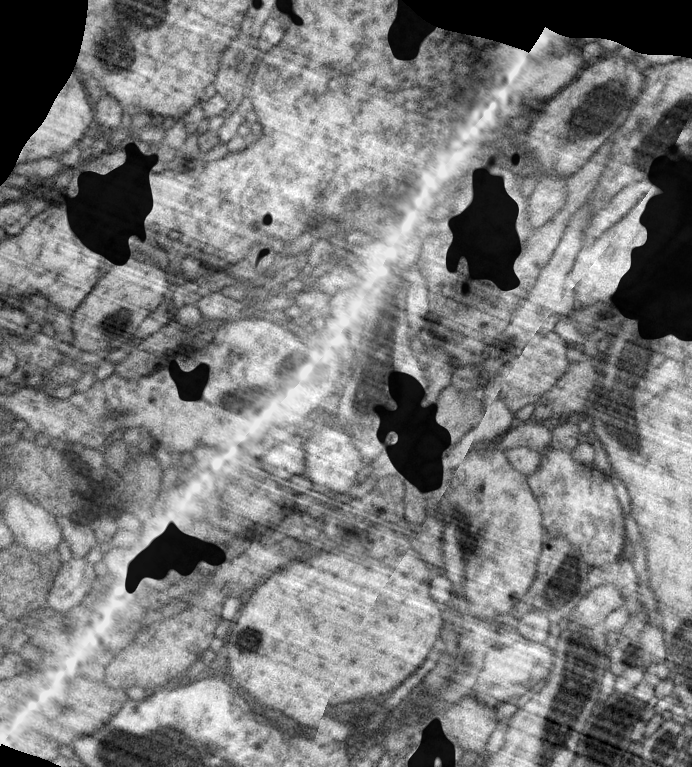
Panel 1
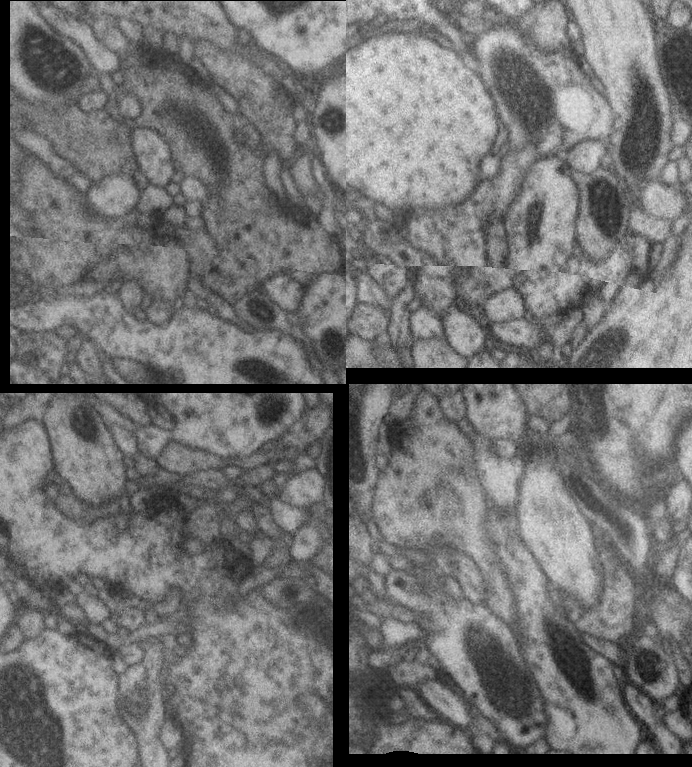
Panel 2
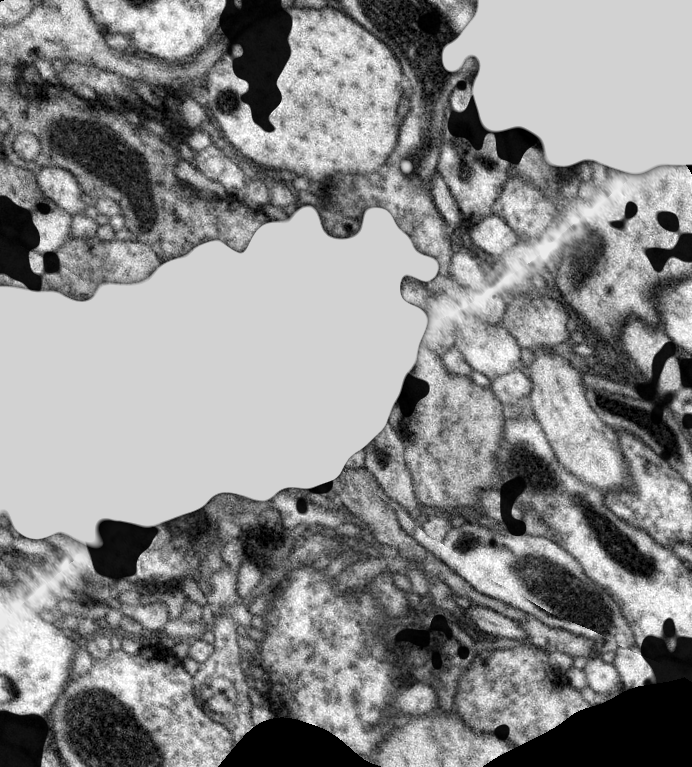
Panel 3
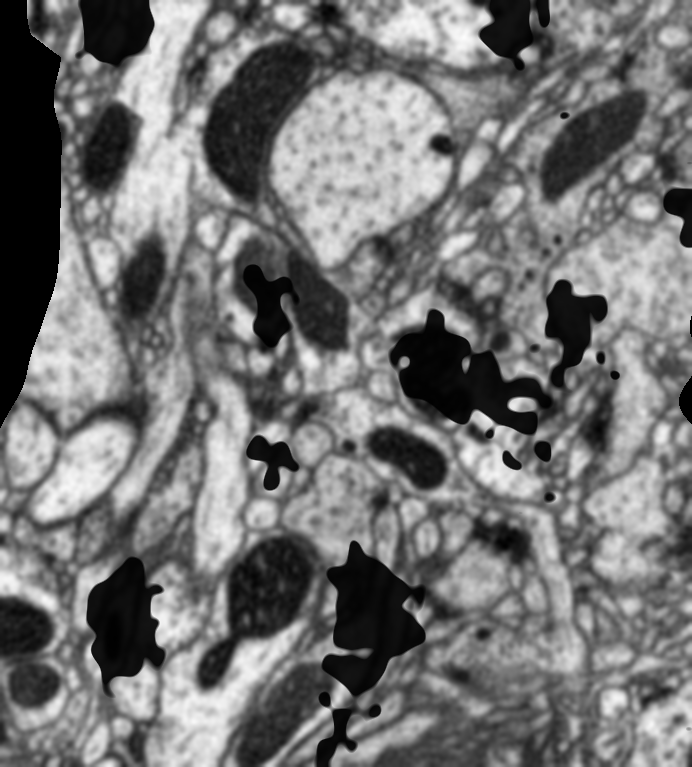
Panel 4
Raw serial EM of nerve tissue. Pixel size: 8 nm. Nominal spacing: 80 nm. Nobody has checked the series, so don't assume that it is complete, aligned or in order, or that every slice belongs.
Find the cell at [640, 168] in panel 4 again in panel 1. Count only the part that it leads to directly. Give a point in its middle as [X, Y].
[74, 576]

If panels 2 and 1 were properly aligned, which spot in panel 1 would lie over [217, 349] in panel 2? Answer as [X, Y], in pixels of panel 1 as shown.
[209, 410]

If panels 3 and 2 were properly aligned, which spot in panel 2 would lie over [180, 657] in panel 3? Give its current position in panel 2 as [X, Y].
[107, 655]

